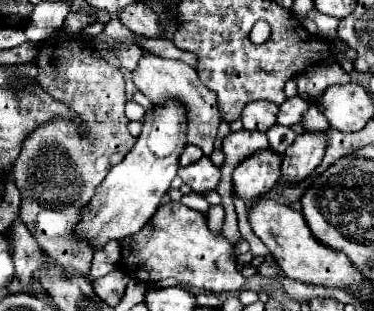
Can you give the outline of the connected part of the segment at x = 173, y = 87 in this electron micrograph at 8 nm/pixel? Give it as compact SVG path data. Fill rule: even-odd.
M142 49L142 57L132 71L134 85L152 101L152 103L166 103L166 99L182 99L186 103L186 117L188 117L188 143L200 147L204 155L210 155L214 149L214 139L220 125L220 113L218 113L218 99L214 91L204 87L200 83L196 71L188 67L182 61L176 59L164 59L154 55L148 49Z

